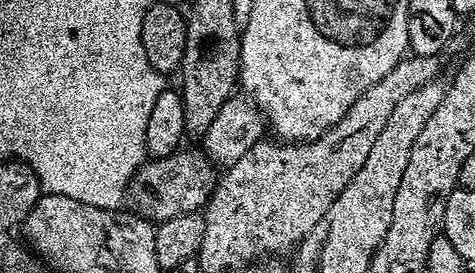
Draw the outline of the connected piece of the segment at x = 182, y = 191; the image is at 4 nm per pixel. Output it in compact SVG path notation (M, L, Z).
M184 151L182 154L152 159L139 169L129 189L129 200L147 222L164 222L181 218L183 215L202 213L217 187L216 167L206 155L194 156Z

